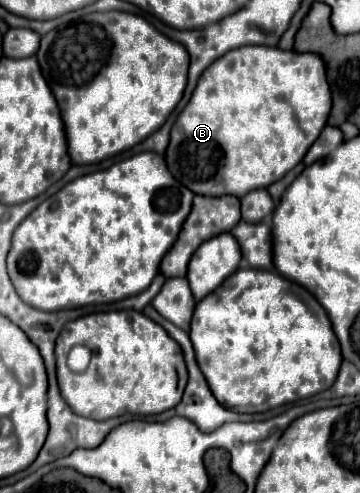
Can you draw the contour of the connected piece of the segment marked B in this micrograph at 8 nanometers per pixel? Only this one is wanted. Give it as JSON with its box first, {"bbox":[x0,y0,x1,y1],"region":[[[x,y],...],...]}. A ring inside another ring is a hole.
{"bbox":[165,46,331,198],"region":[[[241,46],[241,48],[229,50],[221,58],[217,58],[201,74],[189,104],[185,106],[185,110],[179,114],[177,122],[171,128],[171,140],[169,140],[169,146],[165,150],[165,162],[167,162],[167,168],[171,172],[171,176],[175,176],[177,182],[185,184],[185,188],[189,188],[193,194],[201,194],[201,196],[225,196],[225,194],[231,194],[231,196],[241,198],[251,190],[271,186],[273,182],[281,180],[291,168],[295,168],[303,160],[303,156],[307,154],[309,146],[317,140],[317,136],[325,128],[329,112],[331,112],[331,90],[329,90],[329,84],[327,84],[327,78],[325,78],[325,62],[319,56],[315,56],[315,54],[299,54],[299,52],[293,52],[293,50],[267,48],[267,46]]]}

